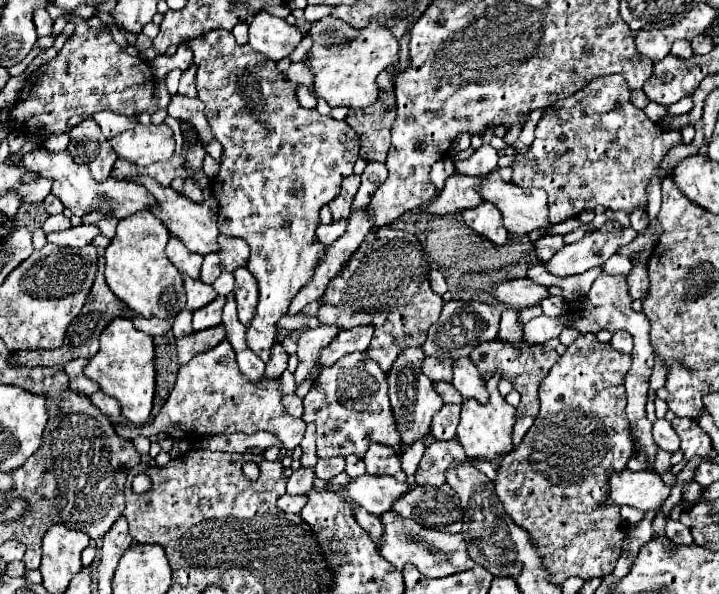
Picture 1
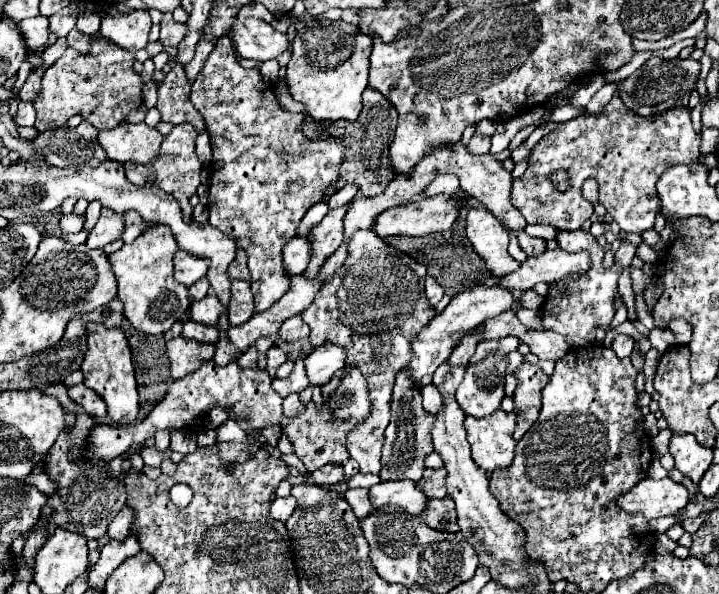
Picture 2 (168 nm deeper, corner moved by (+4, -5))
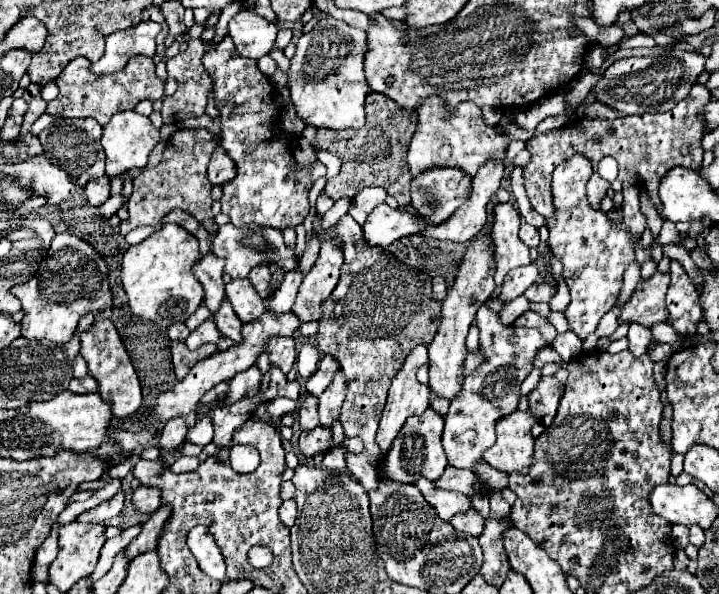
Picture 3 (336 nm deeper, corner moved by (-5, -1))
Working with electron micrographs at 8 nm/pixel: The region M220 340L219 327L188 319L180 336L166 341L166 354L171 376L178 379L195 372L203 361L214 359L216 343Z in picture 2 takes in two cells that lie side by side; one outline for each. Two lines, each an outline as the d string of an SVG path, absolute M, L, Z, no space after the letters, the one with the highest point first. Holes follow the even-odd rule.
M188 319L183 324L183 330L180 334L183 338L197 340L198 342L217 343L220 340L219 327L197 323Z
M181 335L166 341L172 378L182 378L190 372L195 372L203 361L214 359L215 352L216 343L198 342Z

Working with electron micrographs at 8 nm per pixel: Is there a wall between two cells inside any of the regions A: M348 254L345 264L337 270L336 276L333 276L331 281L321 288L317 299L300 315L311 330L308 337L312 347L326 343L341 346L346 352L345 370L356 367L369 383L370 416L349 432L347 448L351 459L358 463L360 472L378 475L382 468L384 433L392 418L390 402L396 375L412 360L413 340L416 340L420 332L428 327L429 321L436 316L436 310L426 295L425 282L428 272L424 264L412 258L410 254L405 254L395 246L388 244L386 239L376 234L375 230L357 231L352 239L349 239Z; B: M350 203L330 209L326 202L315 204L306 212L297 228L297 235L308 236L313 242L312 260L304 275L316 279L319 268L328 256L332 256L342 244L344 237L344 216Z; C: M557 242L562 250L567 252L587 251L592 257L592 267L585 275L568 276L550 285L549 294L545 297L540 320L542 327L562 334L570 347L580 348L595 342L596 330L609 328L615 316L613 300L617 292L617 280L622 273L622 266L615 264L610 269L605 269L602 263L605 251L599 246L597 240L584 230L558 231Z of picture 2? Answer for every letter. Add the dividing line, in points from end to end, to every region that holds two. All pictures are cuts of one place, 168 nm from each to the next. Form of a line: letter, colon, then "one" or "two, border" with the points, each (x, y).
A: one
B: two, border (329, 208), (328, 212), (308, 232), (308, 235)
C: one

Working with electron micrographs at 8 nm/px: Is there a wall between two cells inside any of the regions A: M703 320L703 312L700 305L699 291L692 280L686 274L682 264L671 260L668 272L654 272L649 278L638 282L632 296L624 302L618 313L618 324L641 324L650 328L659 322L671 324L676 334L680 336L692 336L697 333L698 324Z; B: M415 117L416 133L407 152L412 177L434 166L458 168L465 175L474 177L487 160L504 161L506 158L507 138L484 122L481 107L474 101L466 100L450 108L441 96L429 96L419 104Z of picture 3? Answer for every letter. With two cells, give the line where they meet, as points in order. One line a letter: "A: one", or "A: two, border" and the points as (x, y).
A: two, border (669, 271), (670, 280), (664, 299), (668, 320)
B: one

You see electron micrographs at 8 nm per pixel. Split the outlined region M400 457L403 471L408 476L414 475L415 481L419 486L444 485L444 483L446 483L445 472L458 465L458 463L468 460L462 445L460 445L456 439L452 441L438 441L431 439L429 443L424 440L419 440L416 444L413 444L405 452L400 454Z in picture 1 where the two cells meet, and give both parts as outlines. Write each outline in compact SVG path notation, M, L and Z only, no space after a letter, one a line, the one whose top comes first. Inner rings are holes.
M431 439L415 473L415 481L419 486L444 485L446 471L467 461L465 451L458 440L438 441Z
M419 440L410 446L405 452L400 454L401 467L405 474L415 475L418 465L428 446L427 441Z

